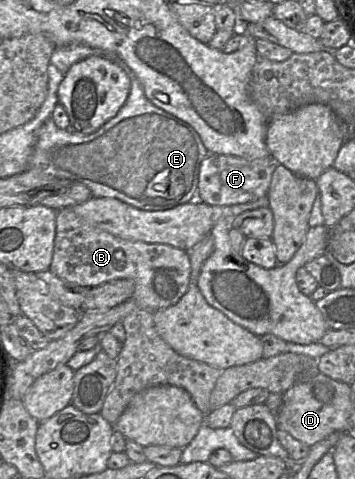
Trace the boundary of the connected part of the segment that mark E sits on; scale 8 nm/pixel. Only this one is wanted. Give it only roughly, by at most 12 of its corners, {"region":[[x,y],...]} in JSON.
{"region":[[131,86],[89,135],[38,132],[29,168],[165,211],[198,197],[209,151]]}

